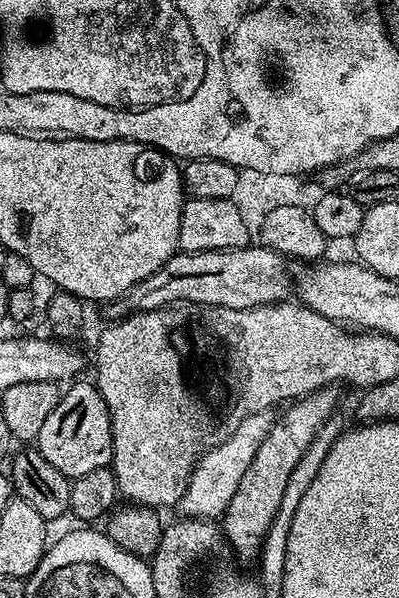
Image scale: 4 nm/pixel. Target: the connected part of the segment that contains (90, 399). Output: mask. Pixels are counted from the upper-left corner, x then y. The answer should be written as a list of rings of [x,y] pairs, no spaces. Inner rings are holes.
[[[75,381],[70,391],[59,397],[56,408],[44,425],[40,427],[36,439],[36,448],[52,464],[52,468],[64,472],[64,476],[71,480],[84,476],[93,470],[104,470],[113,460],[112,424],[110,413],[100,396],[97,385],[89,381]]]

